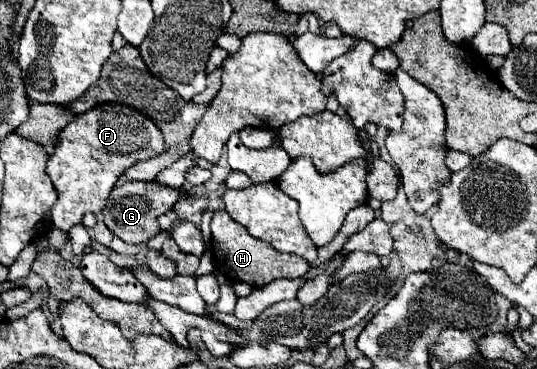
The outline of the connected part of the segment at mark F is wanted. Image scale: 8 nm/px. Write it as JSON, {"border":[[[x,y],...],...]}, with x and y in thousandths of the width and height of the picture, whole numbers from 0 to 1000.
{"border":[[[186,282],[156,309],[142,309],[138,325],[115,352],[112,385],[101,407],[101,417],[89,434],[86,466],[97,482],[101,509],[108,515],[108,547],[97,558],[97,602],[104,618],[130,629],[134,612],[153,607],[153,591],[160,575],[190,575],[201,542],[201,526],[209,520],[220,477],[242,450],[261,434],[276,434],[287,423],[298,423],[305,412],[305,369],[298,347],[268,309],[242,287],[227,282]]]}

